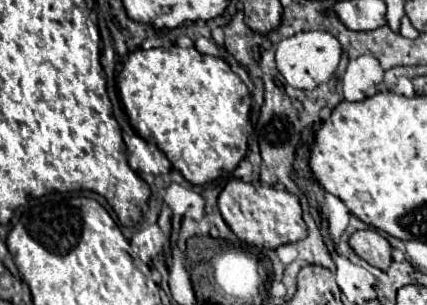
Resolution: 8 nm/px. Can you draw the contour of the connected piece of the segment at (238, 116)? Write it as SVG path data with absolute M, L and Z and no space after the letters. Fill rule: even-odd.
M195 47L137 48L130 52L117 76L119 96L131 126L143 140L157 144L157 148L171 160L173 168L183 174L193 186L207 184L223 172L233 172L245 158L248 137L253 127L250 122L251 96L241 78L231 66L215 56L205 56Z

